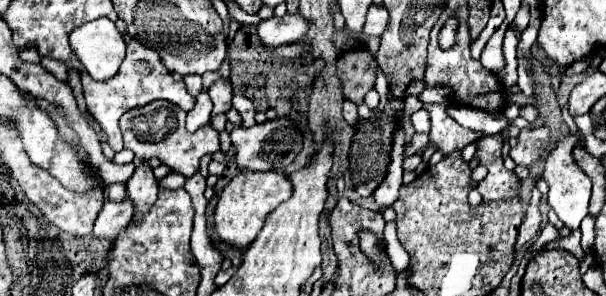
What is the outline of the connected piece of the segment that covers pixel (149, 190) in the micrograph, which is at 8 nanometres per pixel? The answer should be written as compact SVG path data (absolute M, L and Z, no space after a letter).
M148 165L136 167L132 179L128 181L128 195L134 205L132 223L140 223L158 199L158 181Z

